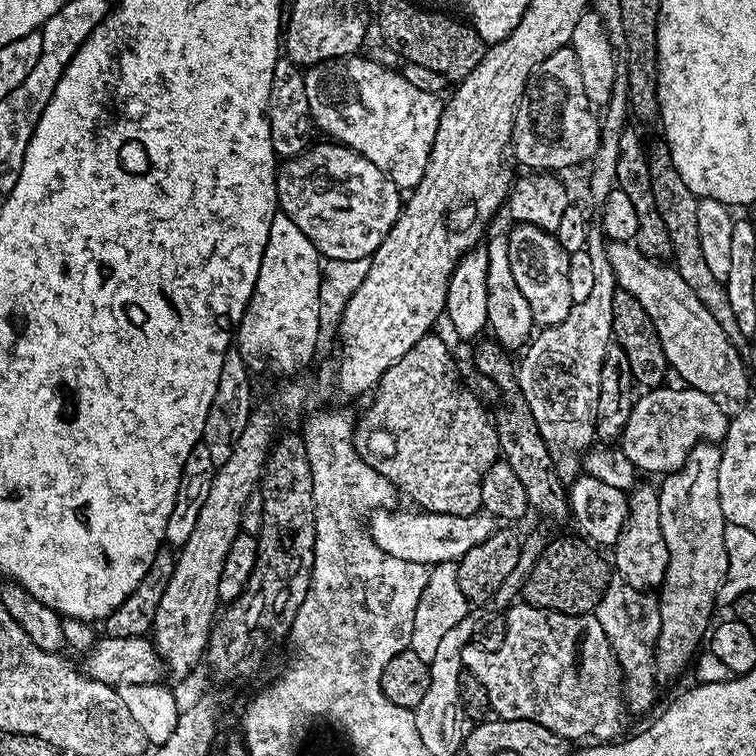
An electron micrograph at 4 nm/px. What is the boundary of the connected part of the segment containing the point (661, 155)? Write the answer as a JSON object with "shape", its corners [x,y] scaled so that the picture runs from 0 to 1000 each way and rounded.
{"shape":[[[882,189],[861,192],[857,196],[857,218],[860,220],[860,246],[865,250],[865,272],[870,272],[870,283],[876,283],[876,295],[886,310],[889,327],[888,348],[897,362],[902,362],[902,373],[923,389],[929,405],[944,415],[950,431],[960,437],[960,442],[974,452],[980,448],[976,425],[971,421],[971,409],[966,405],[966,394],[958,382],[958,372],[944,368],[944,362],[934,352],[934,340],[929,337],[929,320],[923,310],[923,261],[902,241],[902,230],[892,220],[892,209],[886,204]]]}

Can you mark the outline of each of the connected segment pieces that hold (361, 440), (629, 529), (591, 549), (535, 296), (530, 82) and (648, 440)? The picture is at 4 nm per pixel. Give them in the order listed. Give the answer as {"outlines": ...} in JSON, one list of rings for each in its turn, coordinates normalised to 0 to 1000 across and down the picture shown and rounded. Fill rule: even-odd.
{"outlines":[[[[567,442],[553,447],[553,452],[548,452],[548,458],[542,458],[542,463],[537,463],[537,468],[532,468],[532,474],[526,474],[526,479],[521,479],[521,484],[516,484],[516,489],[511,489],[511,495],[505,495],[505,500],[497,508],[489,524],[492,536],[483,542],[481,552],[475,552],[474,560],[470,562],[470,589],[479,604],[491,610],[505,628],[513,630],[516,638],[524,644],[525,652],[534,655],[536,651],[550,665],[549,671],[552,673],[562,677],[590,680],[591,683],[628,683],[636,676],[638,632],[643,627],[643,622],[648,622],[648,616],[653,616],[653,611],[663,607],[661,577],[656,571],[652,552],[640,546],[640,540],[635,536],[628,521],[618,519],[608,509],[608,503],[603,499],[603,476],[598,472],[598,466],[593,462],[591,452],[577,443]],[[512,570],[519,575],[519,582],[508,582],[513,577]]],[[[848,639],[829,652],[831,657],[831,689],[820,702],[815,713],[812,729],[813,755],[833,775],[851,780],[872,779],[873,771],[878,769],[881,749],[884,747],[884,729],[881,728],[881,712],[876,706],[873,681],[870,680],[870,664],[873,652],[866,644]]],[[[741,712],[722,720],[714,729],[701,759],[689,778],[689,792],[708,804],[725,806],[729,810],[754,812],[755,815],[772,815],[784,811],[800,786],[803,772],[810,763],[810,749],[790,731],[792,730],[782,718],[771,713]]],[[[705,296],[676,298],[677,307],[671,308],[675,325],[675,358],[680,362],[680,373],[685,373],[685,384],[701,399],[704,427],[714,434],[726,434],[757,409],[757,390],[754,389],[754,352],[751,341],[754,335],[735,317],[734,311],[717,304]]],[[[755,61],[743,66],[733,66],[728,77],[722,77],[701,98],[693,111],[693,123],[688,139],[683,143],[683,159],[677,164],[677,194],[684,213],[694,217],[698,225],[735,225],[730,222],[757,222],[761,217],[782,213],[791,198],[794,187],[795,155],[786,147],[775,130],[775,119],[770,115],[770,97],[765,93],[765,77],[759,77]]],[[[874,511],[848,517],[840,525],[833,553],[823,573],[823,597],[848,626],[894,624],[907,611],[913,595],[927,585],[952,585],[963,571],[964,546],[952,541],[954,530],[929,516]]]]}

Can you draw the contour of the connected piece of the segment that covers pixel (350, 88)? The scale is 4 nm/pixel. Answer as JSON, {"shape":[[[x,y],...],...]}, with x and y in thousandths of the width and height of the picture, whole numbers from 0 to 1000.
{"shape":[[[470,71],[454,78],[438,78],[414,85],[401,97],[405,132],[409,135],[411,163],[430,175],[446,190],[455,190],[479,204],[505,230],[511,230],[530,251],[544,251],[558,241],[563,214],[574,193],[574,177],[579,177],[579,156],[585,132],[581,126],[553,119],[538,108],[528,94],[497,85],[485,73]]]}

